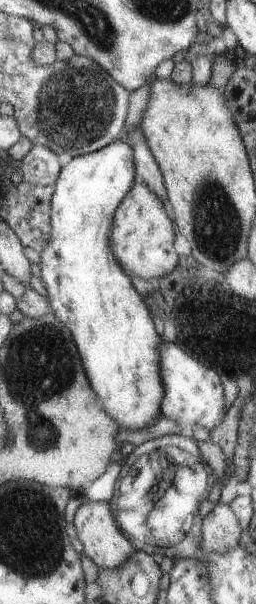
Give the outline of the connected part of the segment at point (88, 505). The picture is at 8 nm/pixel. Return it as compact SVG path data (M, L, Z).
M86 501L78 511L73 522L78 539L84 546L84 553L99 567L106 571L115 571L124 567L136 554L132 542L122 534L122 529L114 518L112 508L104 501Z

